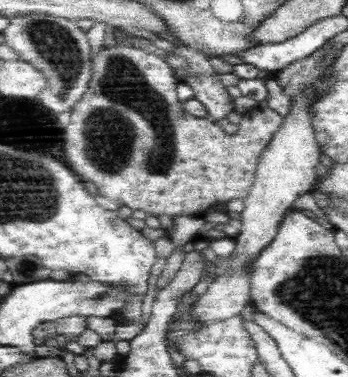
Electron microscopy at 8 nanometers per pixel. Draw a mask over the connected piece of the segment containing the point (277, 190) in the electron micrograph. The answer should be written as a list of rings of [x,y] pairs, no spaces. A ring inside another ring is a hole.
[[[309,95],[303,105],[293,103],[293,113],[283,121],[281,129],[263,153],[259,161],[258,181],[251,187],[252,191],[244,201],[246,207],[240,217],[242,229],[234,240],[236,246],[231,259],[223,265],[225,271],[209,285],[195,305],[194,315],[198,315],[199,319],[223,319],[240,313],[251,296],[255,263],[279,234],[279,227],[286,213],[292,209],[292,204],[302,194],[311,193],[319,178],[315,174],[315,165],[319,163],[321,153],[314,140],[307,112],[307,105],[312,102],[311,97]]]

